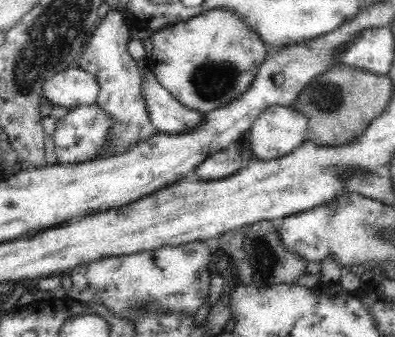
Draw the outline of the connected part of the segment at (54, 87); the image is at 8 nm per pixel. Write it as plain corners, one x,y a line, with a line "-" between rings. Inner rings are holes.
77,65
50,77
42,88
43,96
49,99
51,105
61,105
68,110
93,105
100,94
96,75

